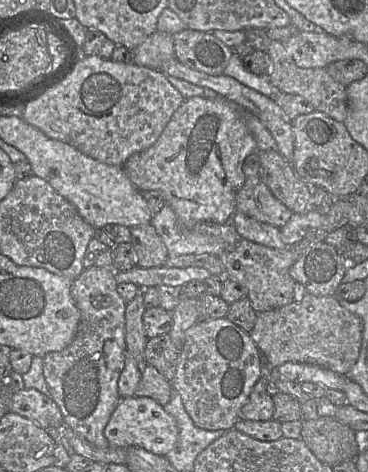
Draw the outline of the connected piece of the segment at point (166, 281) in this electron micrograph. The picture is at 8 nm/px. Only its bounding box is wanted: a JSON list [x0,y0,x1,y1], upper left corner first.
[115,266,212,289]

